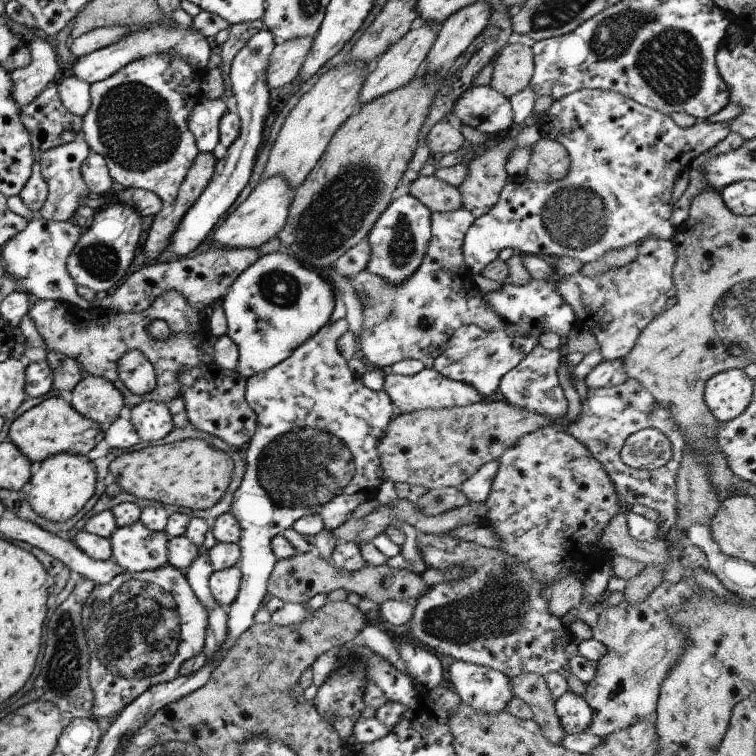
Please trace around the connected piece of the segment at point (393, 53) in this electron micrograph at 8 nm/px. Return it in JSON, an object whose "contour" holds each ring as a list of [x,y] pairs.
{"contour":[[[416,22],[412,25],[395,44],[391,44],[381,58],[378,58],[375,68],[365,77],[365,82],[359,90],[359,103],[371,102],[383,94],[393,92],[395,88],[401,88],[403,84],[407,84],[411,78],[420,73],[421,64],[426,58],[433,41],[435,40],[437,27],[433,24],[425,24],[425,22]]]}

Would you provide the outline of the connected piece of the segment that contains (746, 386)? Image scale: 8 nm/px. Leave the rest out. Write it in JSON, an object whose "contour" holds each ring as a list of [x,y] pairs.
{"contour":[[[729,369],[711,376],[703,389],[703,400],[718,422],[727,422],[747,408],[753,383],[743,369]]]}

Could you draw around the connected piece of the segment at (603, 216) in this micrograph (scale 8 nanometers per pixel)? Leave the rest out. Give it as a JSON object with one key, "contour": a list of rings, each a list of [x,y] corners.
{"contour":[[[579,88],[554,100],[536,125],[540,135],[560,141],[569,152],[567,176],[557,182],[531,182],[525,175],[508,178],[495,206],[477,217],[463,237],[463,264],[473,276],[480,274],[496,252],[505,247],[512,248],[516,254],[533,254],[548,260],[569,256],[584,265],[603,258],[607,250],[637,245],[649,236],[670,240],[674,228],[669,223],[672,209],[669,200],[675,178],[683,168],[689,168],[696,156],[711,150],[730,133],[727,121],[705,119],[680,128],[669,116],[641,106],[623,94],[601,88]]]}

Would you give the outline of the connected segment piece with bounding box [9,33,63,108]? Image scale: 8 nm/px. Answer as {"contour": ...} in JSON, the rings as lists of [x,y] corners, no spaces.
{"contour":[[[33,33],[28,37],[30,61],[23,68],[9,73],[11,100],[23,108],[29,104],[47,85],[54,83],[61,75],[59,57],[52,46]]]}

